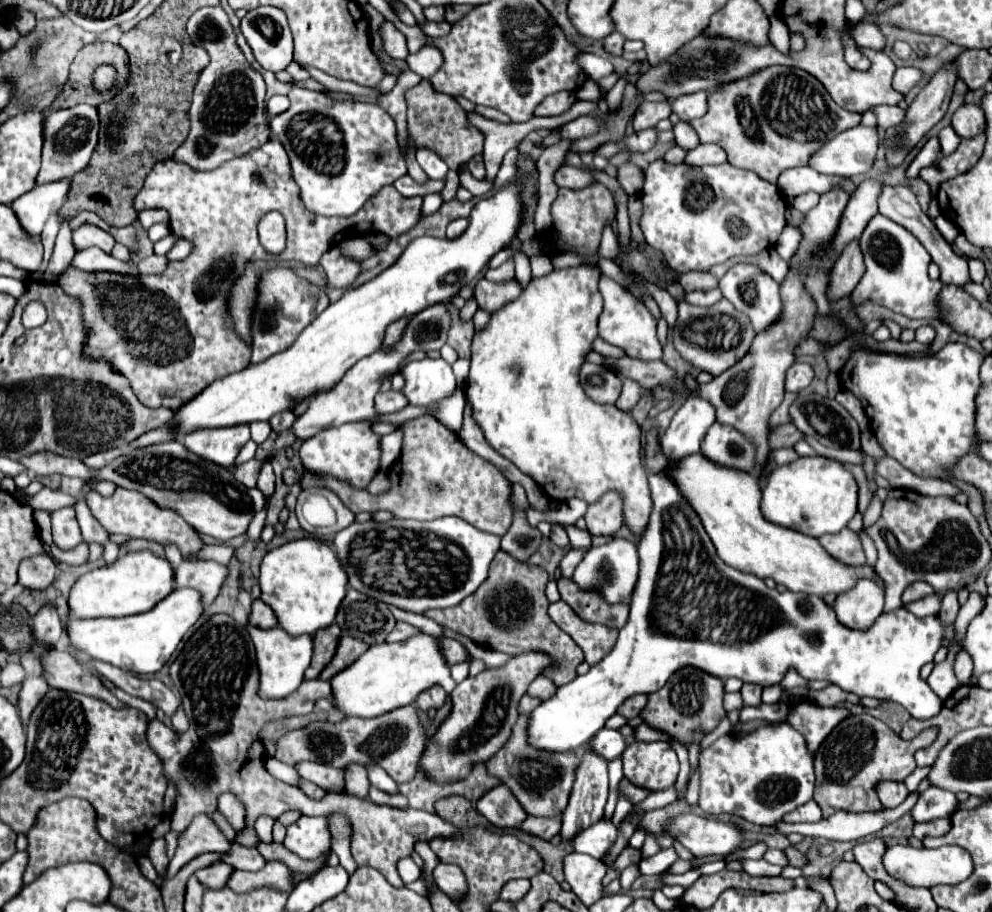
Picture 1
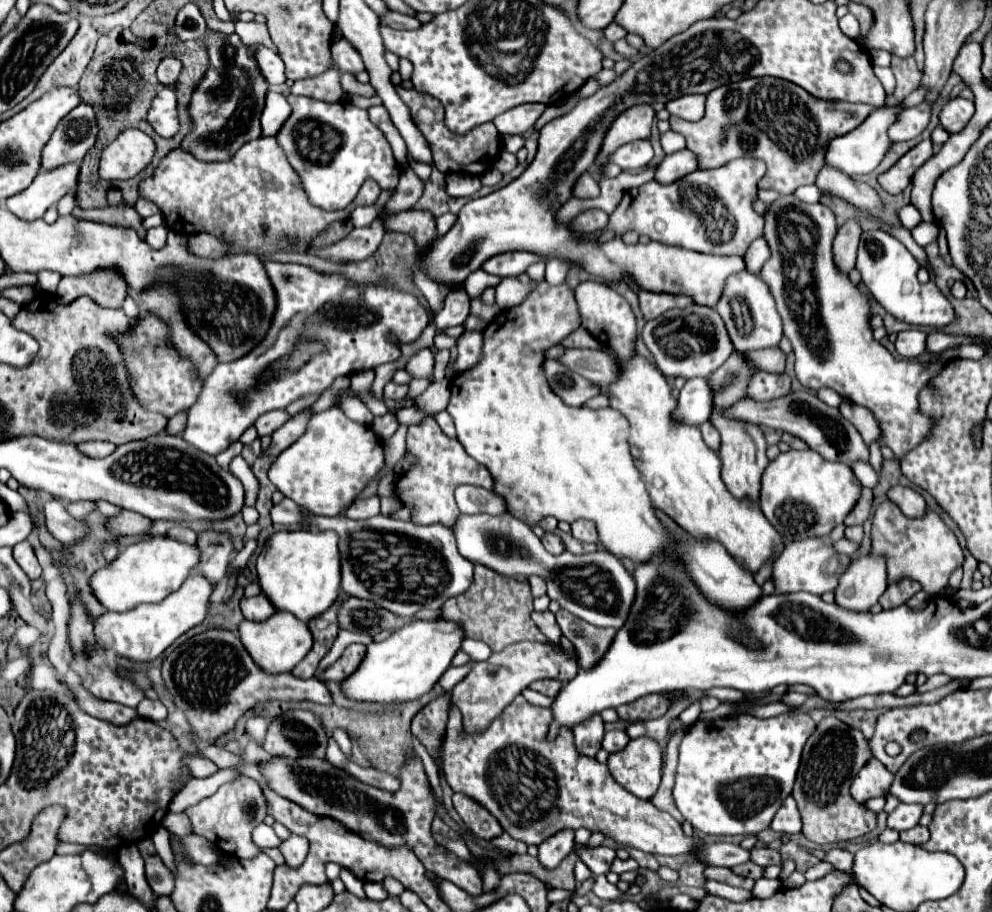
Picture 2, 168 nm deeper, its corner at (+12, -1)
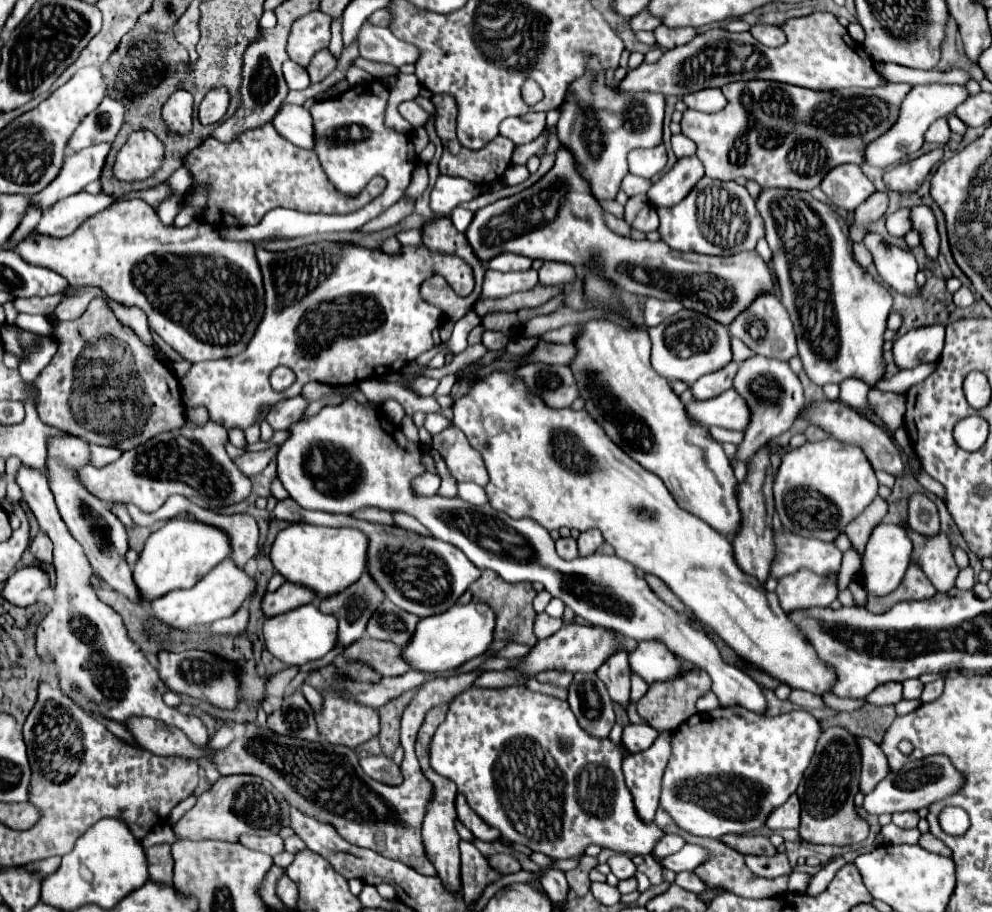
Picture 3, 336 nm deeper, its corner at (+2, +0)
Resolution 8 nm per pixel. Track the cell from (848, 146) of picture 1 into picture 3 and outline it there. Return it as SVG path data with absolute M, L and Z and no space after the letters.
M916 85L906 95L896 125L886 135L882 135L874 143L870 143L870 147L866 147L866 163L884 169L884 167L892 167L906 155L916 153L924 143L924 135L926 135L930 123L954 113L954 109L960 103L964 103L966 97L968 97L968 91L962 85Z

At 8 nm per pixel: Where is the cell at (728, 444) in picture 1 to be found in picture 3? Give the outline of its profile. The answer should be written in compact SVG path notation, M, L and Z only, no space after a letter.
M710 427L708 433L718 443L734 443L734 445L738 445L742 441L740 431L730 431L730 429L722 429L722 427Z

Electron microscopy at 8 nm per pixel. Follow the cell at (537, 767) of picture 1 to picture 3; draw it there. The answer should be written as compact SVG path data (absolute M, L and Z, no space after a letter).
M520 685L520 687L504 687L504 689L480 689L480 687L472 687L464 693L460 693L458 697L454 697L450 701L448 713L444 723L436 729L432 743L430 743L430 767L456 783L458 793L462 793L470 805L470 809L474 813L478 813L488 825L496 827L502 837L514 841L514 843L522 843L532 851L540 851L544 855L548 855L550 859L572 859L572 857L582 857L584 849L588 845L600 845L600 847L608 847L614 853L626 853L626 855L646 855L654 849L656 841L664 835L656 823L644 823L638 819L638 815L634 813L634 803L632 803L632 795L626 789L624 783L624 775L622 775L622 749L618 745L614 745L610 739L594 739L590 733L586 733L574 713L570 711L568 703L550 695L542 695L542 693L534 693L528 687Z

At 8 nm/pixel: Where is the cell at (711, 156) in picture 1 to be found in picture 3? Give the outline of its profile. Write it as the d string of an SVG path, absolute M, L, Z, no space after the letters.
M694 155L682 157L658 183L654 183L648 189L648 199L656 209L674 207L692 191L692 187L702 177L704 177L704 167L700 159L696 159Z

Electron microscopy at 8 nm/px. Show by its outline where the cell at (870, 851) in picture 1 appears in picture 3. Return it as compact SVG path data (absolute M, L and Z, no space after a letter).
M836 857L836 859L832 859L824 869L820 869L814 877L812 877L812 883L806 887L806 895L818 895L818 893L822 893L826 887L828 887L828 883L830 883L830 879L836 875L836 871L840 869L844 865L844 859L842 857Z

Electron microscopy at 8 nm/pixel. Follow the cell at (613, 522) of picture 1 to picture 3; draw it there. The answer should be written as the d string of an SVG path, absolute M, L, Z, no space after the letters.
M590 529L586 533L580 533L578 537L578 551L580 551L580 557L586 557L586 555L592 555L596 553L596 549L604 543L602 535L598 529Z

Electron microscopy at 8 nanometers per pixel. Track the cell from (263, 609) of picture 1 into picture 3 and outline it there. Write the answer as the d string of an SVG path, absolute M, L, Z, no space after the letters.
M286 581L278 591L266 593L266 597L262 599L262 609L268 617L274 617L274 615L286 613L290 609L296 609L300 605L312 603L314 599L316 599L316 593L308 591L308 587Z

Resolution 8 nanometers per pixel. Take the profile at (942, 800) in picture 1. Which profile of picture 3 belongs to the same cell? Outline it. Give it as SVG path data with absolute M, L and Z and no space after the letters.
M906 811L906 813L894 813L892 815L892 823L902 827L902 829L914 829L918 825L918 813L914 811Z

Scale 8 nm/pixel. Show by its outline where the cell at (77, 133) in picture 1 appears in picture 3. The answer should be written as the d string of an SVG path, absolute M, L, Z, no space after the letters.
M104 97L96 111L86 115L74 131L68 149L80 151L90 143L112 143L124 123L124 105L114 97Z

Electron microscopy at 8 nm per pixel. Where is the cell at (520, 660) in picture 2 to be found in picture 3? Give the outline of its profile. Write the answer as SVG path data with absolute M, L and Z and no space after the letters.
M570 623L570 625L564 625L552 637L544 639L544 641L538 641L534 645L534 649L522 659L518 669L524 671L528 677L534 677L534 673L546 671L546 669L558 669L558 671L570 671L570 673L596 671L606 659L610 659L610 655L614 655L614 651L618 651L618 647L622 647L622 651L630 653L630 651L634 651L636 645L638 643L634 639L626 639L618 633L612 633L610 629Z

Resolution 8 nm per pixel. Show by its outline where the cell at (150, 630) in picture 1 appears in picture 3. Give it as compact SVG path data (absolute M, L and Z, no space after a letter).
M224 559L210 571L210 575L202 577L198 585L190 591L172 591L170 595L162 595L152 601L152 619L162 621L174 629L188 629L194 625L208 625L216 619L224 619L234 615L252 595L256 593L256 581L244 573L244 569L236 567L234 561Z

